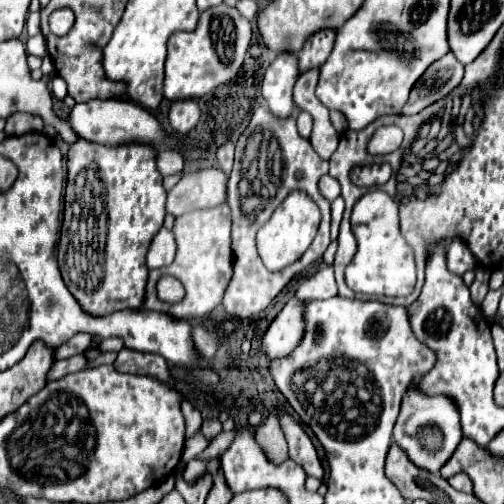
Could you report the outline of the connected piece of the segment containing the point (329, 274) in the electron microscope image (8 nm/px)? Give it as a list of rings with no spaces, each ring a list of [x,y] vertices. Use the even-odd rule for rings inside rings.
[[[324,266],[314,276],[304,280],[296,292],[296,296],[302,300],[324,300],[324,298],[332,298],[336,294],[338,294],[338,286],[334,280],[332,266]]]

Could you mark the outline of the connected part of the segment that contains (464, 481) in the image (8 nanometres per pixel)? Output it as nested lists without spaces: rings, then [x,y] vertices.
[[[456,474],[456,476],[452,476],[448,482],[458,491],[464,491],[465,493],[473,492],[473,483],[472,480],[468,478],[468,474]]]

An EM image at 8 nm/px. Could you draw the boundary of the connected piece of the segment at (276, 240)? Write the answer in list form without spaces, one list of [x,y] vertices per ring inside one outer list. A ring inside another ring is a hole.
[[[302,190],[292,192],[274,210],[272,218],[258,230],[258,252],[264,266],[276,272],[296,262],[296,258],[300,258],[300,254],[304,254],[304,250],[308,250],[308,246],[312,244],[318,226],[320,226],[320,208],[316,206],[316,202],[312,202],[312,198],[308,198],[308,194],[304,194]]]

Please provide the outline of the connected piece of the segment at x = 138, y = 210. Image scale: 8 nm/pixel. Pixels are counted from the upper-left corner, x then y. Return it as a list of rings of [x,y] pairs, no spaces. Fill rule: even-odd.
[[[78,140],[68,150],[68,182],[64,192],[64,220],[58,240],[58,264],[68,290],[92,316],[106,316],[124,308],[140,308],[144,302],[148,282],[146,252],[156,236],[156,230],[162,228],[166,214],[164,178],[156,168],[156,156],[158,152],[154,146],[130,142],[120,146],[100,146]]]

